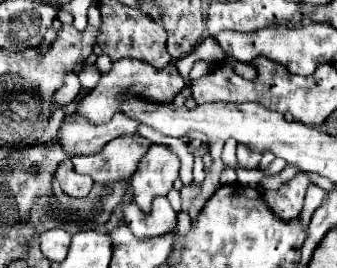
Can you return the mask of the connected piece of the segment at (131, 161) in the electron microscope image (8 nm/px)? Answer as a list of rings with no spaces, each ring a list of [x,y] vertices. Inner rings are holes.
[[[140,135],[118,137],[106,143],[100,153],[78,155],[72,159],[72,163],[78,173],[90,175],[94,183],[110,185],[114,181],[128,179],[136,171],[138,161],[148,147],[150,141]]]

